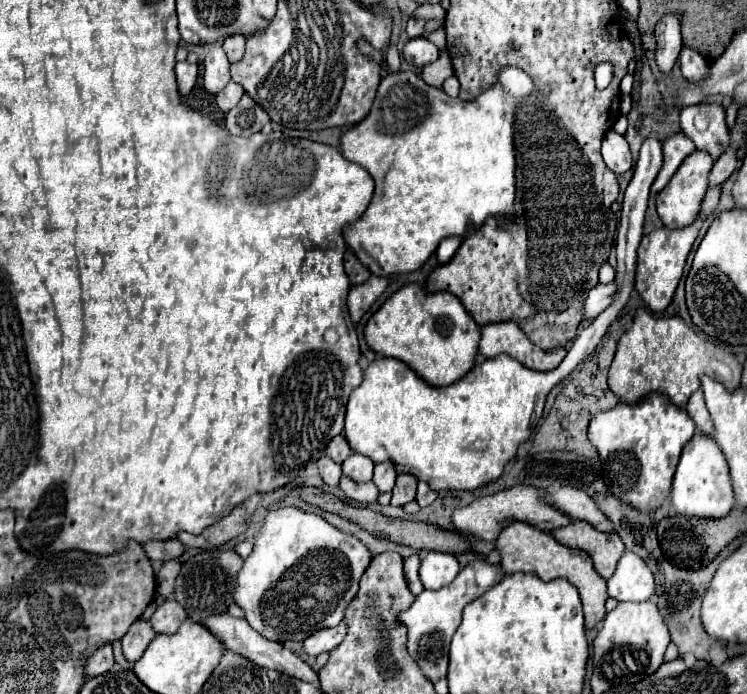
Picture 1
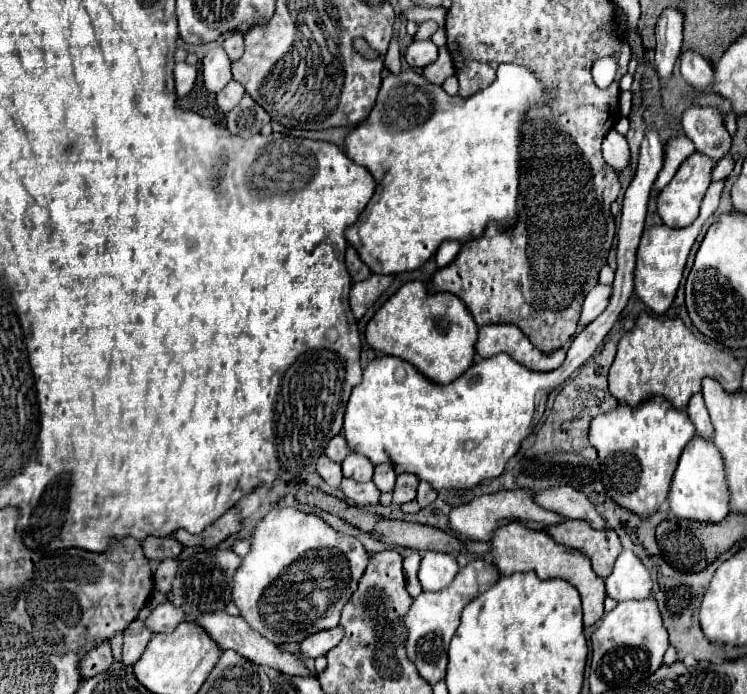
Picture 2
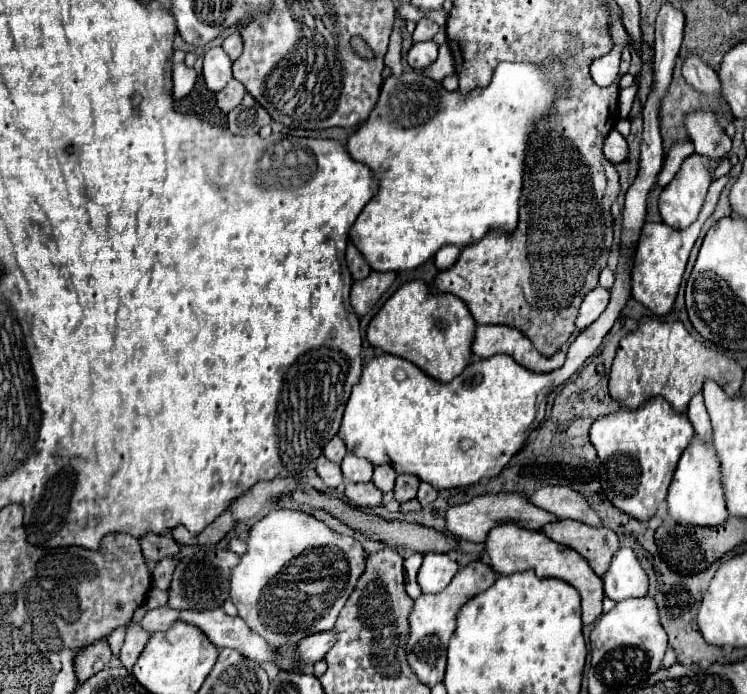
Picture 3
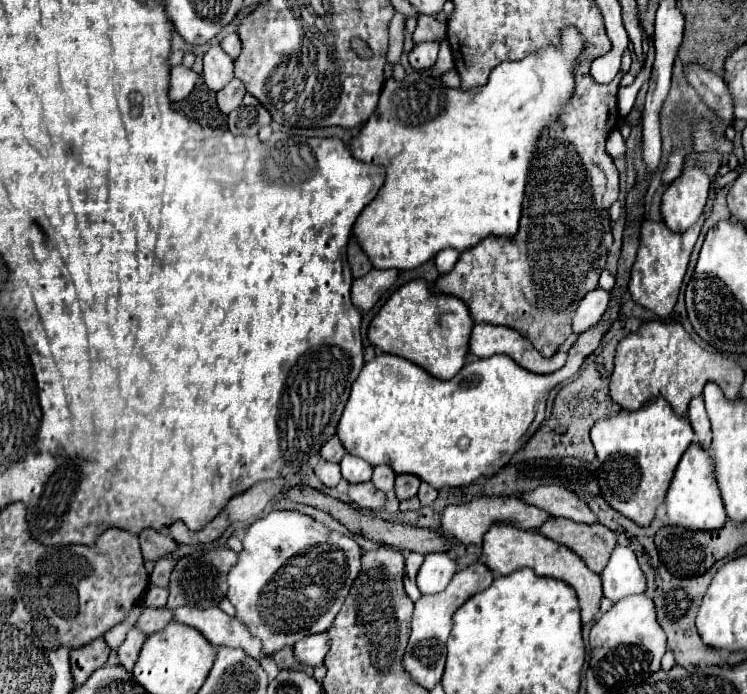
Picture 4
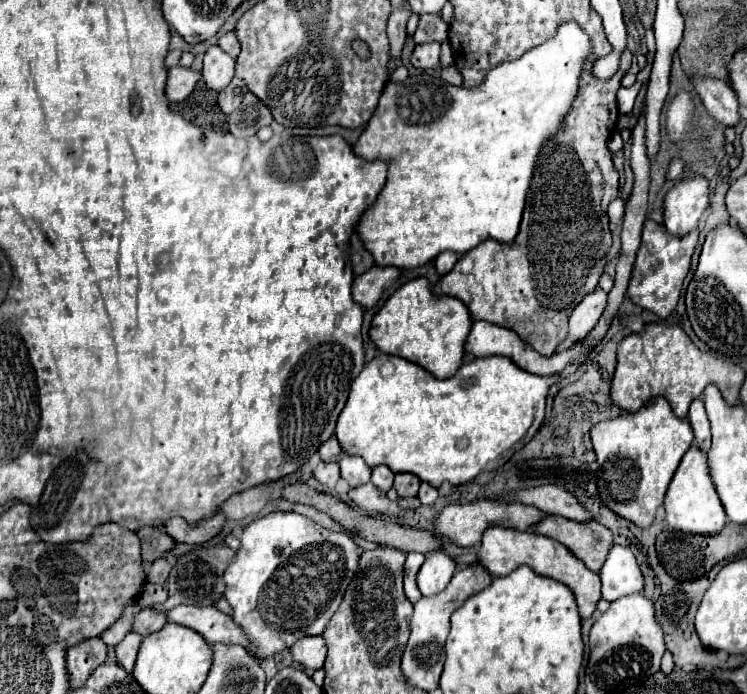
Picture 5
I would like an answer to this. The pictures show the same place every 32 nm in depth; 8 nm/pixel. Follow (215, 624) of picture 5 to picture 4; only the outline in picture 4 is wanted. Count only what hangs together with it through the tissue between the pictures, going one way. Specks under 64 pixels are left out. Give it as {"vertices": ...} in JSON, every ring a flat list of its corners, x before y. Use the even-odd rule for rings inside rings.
{"vertices":[[176,608,174,620,188,624,200,630,206,640,214,646,228,646,228,648,242,648,246,656,254,660,268,658,264,648,256,636,244,628,244,622,224,614,220,608]]}

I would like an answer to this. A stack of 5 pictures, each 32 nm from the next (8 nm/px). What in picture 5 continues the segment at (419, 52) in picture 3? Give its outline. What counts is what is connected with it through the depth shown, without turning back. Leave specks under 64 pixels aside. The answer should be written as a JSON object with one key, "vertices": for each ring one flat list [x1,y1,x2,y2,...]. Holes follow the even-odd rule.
{"vertices":[[428,42,428,44,418,44,410,56,410,62,414,68,420,70,434,70,438,68,440,60,440,42]]}

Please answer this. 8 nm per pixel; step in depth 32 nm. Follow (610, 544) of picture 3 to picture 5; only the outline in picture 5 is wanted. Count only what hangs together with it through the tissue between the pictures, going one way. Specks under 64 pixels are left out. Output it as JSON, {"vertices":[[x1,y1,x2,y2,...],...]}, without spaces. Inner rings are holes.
{"vertices":[[546,516,534,526,534,532,564,544,592,572,600,572,608,556,608,548,614,546,612,532,598,522,574,522,560,516]]}

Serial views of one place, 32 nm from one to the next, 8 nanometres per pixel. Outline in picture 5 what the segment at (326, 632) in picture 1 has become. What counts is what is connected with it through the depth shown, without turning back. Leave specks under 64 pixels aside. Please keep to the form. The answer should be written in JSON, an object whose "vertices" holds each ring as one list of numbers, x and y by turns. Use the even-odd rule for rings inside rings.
{"vertices":[[308,636,308,638,300,638,294,646,292,646,292,658,296,662,300,662,304,668,322,668,324,660,326,660,326,644,322,636]]}

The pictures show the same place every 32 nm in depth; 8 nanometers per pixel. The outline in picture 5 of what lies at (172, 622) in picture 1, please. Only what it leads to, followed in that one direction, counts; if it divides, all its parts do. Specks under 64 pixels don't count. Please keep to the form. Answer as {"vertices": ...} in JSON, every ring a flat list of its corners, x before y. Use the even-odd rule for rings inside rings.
{"vertices":[[144,608,136,618,134,618,134,630,142,636,148,636,166,624,166,612,156,612,154,608]]}

